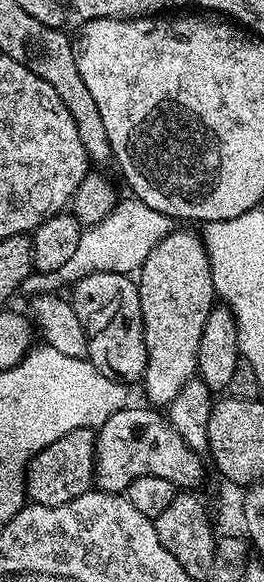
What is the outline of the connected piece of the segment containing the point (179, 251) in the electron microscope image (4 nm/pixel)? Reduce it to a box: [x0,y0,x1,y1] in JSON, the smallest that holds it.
[137,230,217,406]

